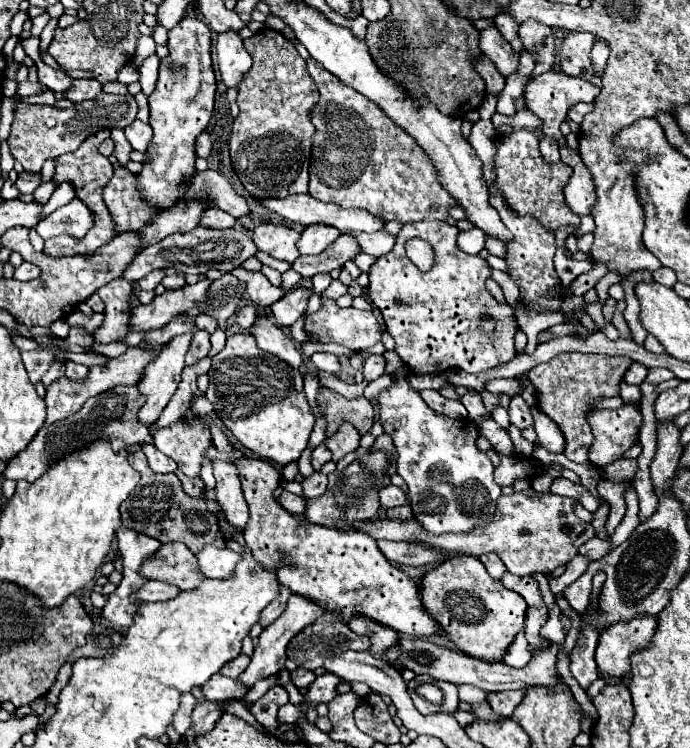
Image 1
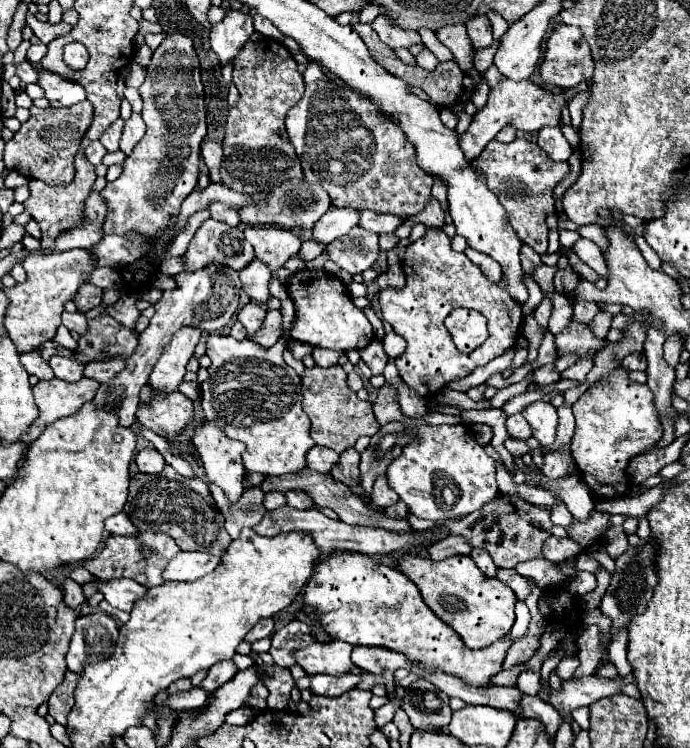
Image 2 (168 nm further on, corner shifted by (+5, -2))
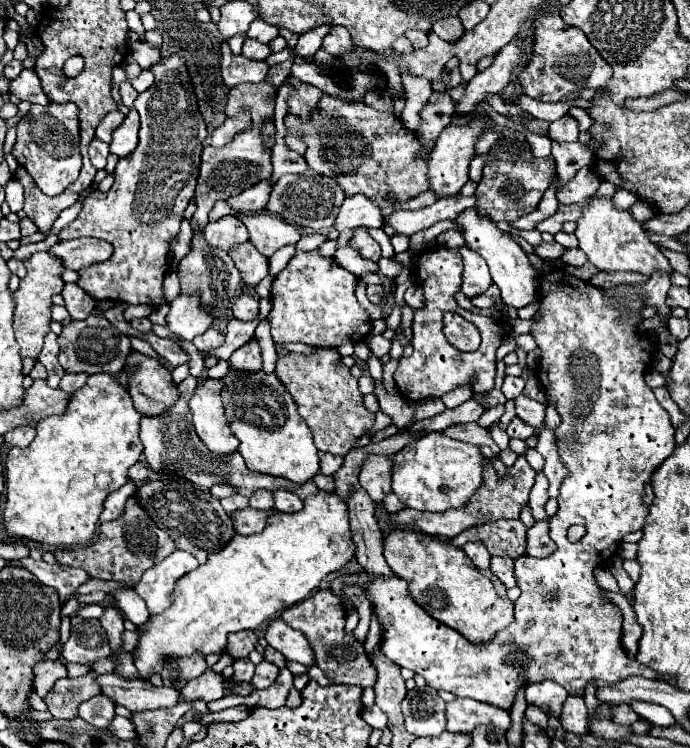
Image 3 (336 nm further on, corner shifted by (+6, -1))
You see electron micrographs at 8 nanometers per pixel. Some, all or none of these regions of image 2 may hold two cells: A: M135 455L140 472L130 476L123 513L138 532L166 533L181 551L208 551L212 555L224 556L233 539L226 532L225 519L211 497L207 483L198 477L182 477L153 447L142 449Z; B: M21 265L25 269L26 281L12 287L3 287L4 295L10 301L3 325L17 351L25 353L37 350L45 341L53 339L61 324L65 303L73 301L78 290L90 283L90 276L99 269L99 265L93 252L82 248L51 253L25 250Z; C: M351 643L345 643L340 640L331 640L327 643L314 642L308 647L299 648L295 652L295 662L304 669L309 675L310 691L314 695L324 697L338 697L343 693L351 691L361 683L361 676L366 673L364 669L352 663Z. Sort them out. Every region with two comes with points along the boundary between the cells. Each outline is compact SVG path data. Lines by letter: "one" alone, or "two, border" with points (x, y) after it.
A: two, border (167, 466), (156, 473), (140, 472)
B: one
C: two, border (309, 675), (322, 673), (339, 677), (343, 675), (357, 675), (359, 677)

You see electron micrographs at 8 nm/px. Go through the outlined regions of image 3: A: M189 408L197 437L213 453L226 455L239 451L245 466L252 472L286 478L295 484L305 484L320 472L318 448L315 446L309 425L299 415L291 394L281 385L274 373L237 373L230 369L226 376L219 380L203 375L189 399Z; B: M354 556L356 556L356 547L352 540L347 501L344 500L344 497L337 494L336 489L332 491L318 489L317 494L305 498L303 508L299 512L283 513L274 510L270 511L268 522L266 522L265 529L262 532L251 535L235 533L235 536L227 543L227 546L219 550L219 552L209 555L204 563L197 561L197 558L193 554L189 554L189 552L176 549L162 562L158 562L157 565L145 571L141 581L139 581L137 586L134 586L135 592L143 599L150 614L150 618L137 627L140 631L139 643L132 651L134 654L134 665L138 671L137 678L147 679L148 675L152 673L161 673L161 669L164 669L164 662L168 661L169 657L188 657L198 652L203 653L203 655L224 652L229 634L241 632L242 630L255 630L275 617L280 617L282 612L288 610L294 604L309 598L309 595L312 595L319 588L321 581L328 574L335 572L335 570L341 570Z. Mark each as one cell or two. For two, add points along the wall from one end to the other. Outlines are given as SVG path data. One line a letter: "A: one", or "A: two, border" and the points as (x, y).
A: two, border (222, 379), (219, 396), (230, 430), (237, 439), (238, 450)
B: two, border (200, 563), (197, 567), (185, 573), (174, 584), (169, 605), (160, 613), (150, 615)

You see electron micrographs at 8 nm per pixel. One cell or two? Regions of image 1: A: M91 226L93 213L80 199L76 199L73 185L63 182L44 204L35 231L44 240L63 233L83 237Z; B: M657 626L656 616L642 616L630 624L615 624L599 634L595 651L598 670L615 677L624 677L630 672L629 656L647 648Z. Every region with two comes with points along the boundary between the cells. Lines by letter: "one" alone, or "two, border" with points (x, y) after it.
A: two, border (75, 198), (59, 206), (40, 220)
B: one

